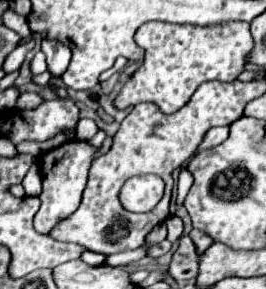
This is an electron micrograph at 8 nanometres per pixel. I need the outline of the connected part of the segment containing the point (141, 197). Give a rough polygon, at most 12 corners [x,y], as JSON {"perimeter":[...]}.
{"perimeter":[[158,175],[130,177],[120,189],[126,211],[146,213],[164,195]]}

